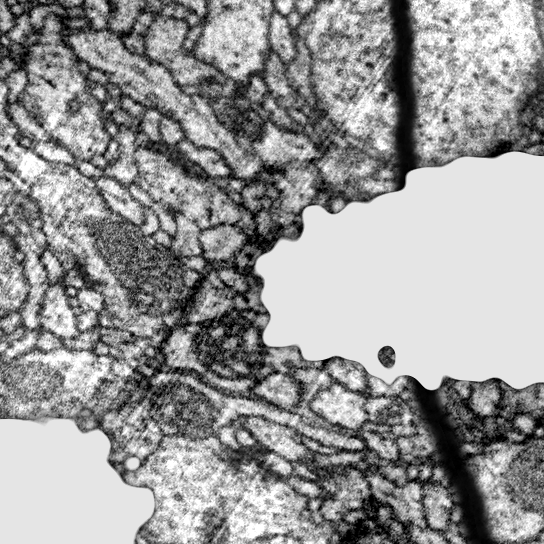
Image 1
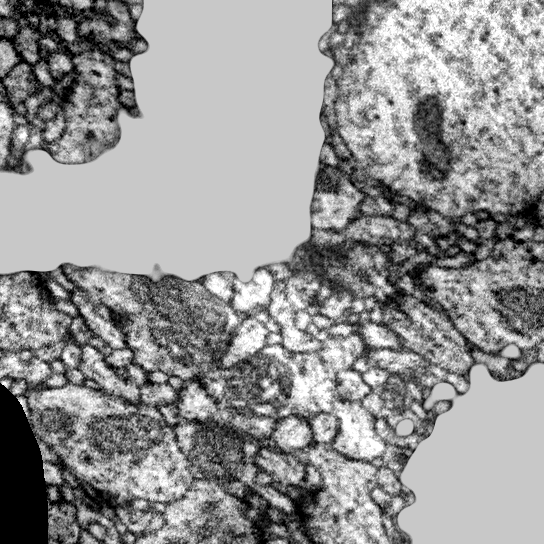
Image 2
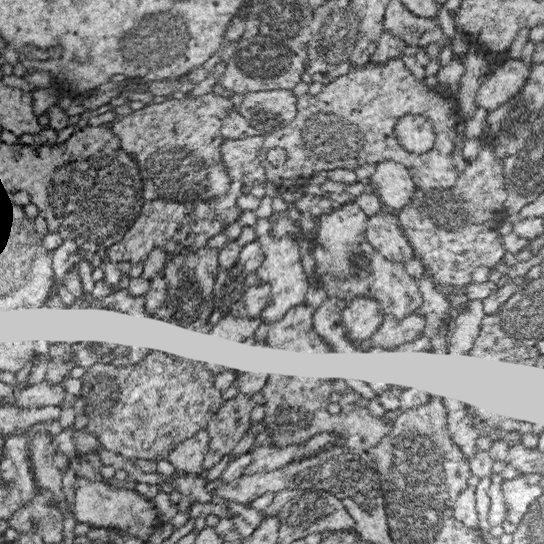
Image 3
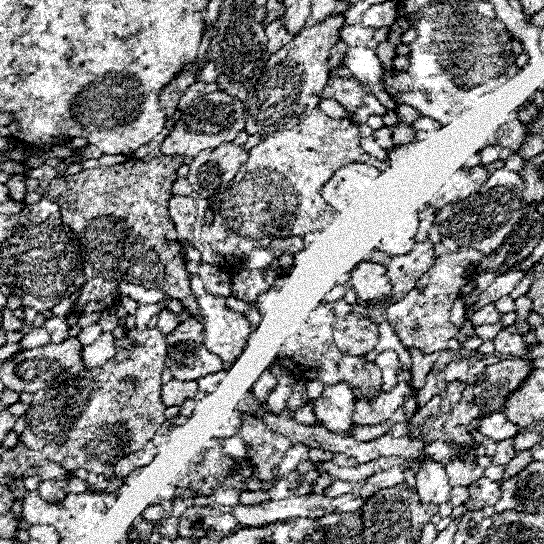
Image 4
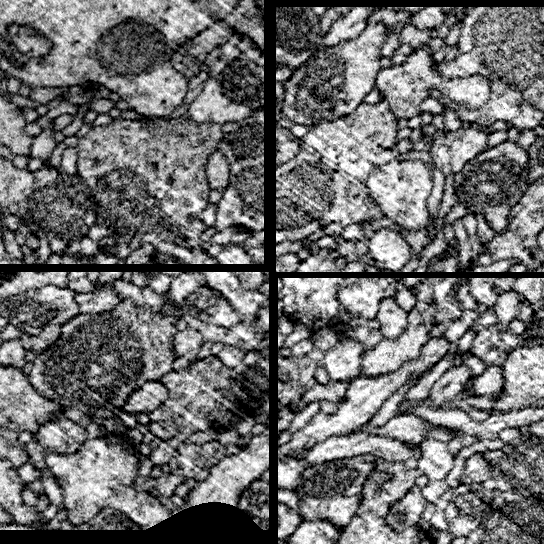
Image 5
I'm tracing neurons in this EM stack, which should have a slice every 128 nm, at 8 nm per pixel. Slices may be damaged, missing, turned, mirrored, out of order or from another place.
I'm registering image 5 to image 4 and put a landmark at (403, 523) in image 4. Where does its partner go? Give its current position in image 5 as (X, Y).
(396, 480)

